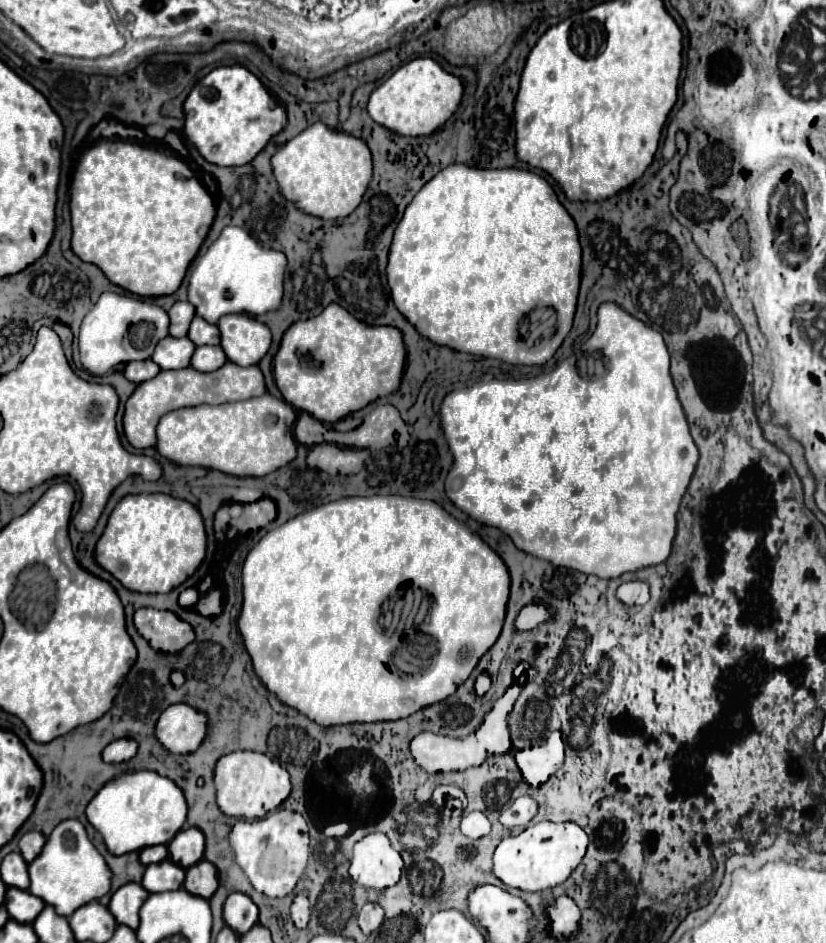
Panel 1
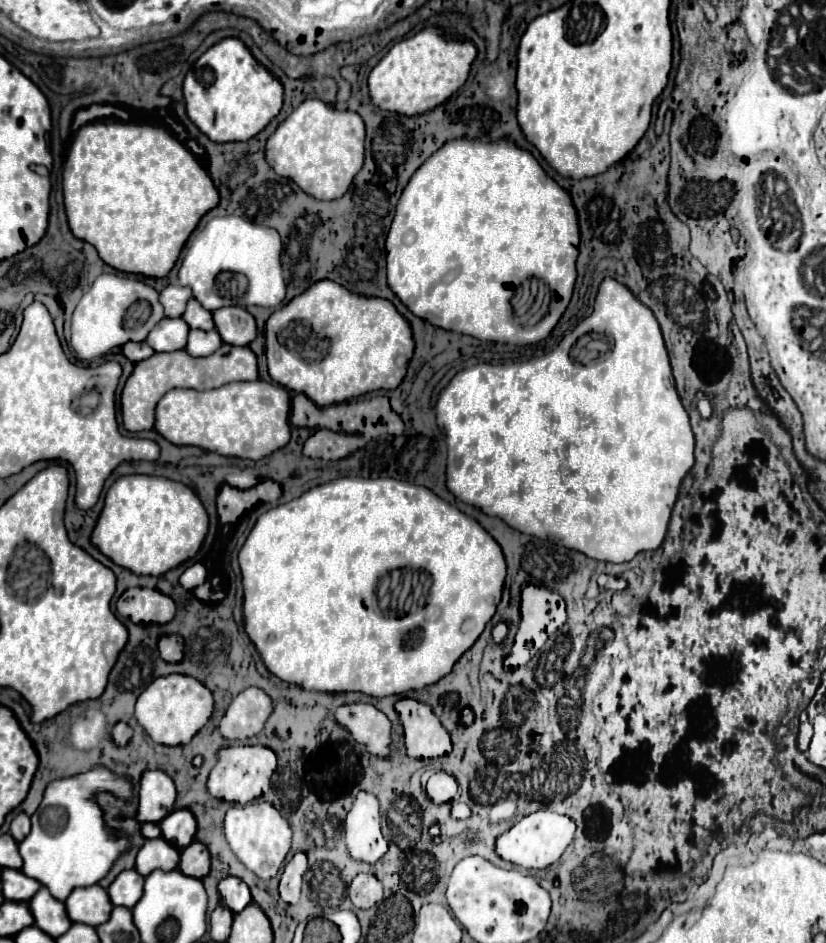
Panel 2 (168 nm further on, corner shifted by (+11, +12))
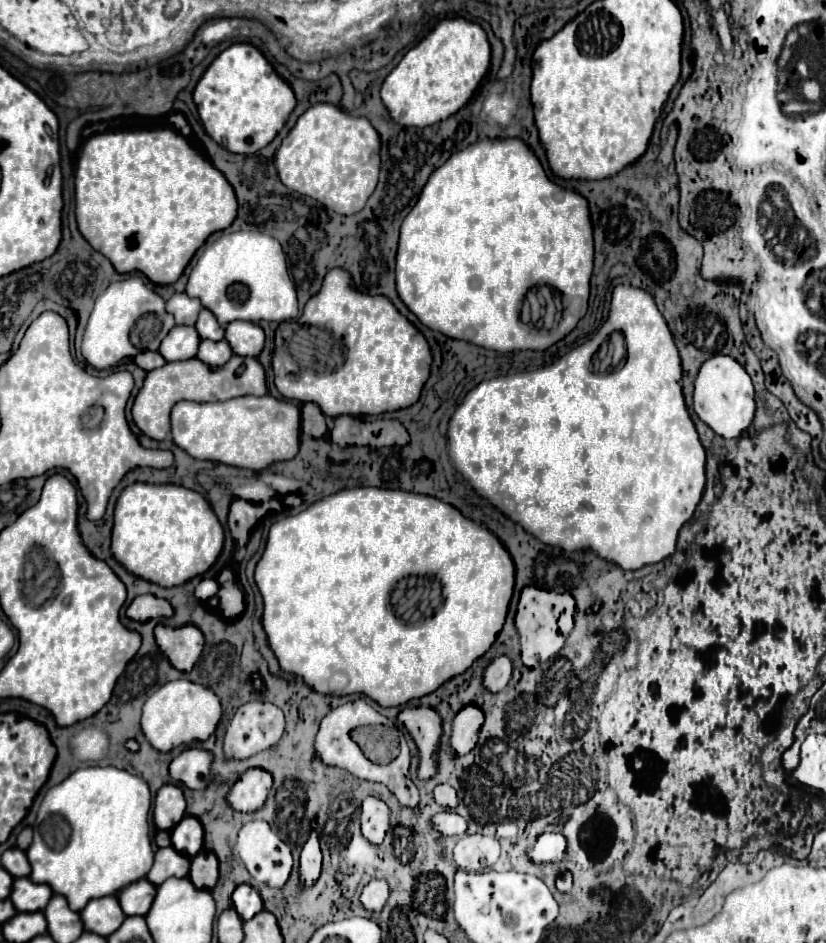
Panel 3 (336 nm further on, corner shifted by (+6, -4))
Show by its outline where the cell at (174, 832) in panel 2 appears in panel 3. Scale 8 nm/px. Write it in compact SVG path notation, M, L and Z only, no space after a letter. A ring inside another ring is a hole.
M184 816L174 828L172 828L172 846L182 852L184 856L196 856L202 850L204 844L204 830L198 818Z

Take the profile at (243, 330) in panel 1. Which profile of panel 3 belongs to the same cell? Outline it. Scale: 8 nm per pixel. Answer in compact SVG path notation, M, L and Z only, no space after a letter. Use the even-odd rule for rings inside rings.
M230 322L226 326L226 340L238 356L258 356L264 348L264 330L254 322Z

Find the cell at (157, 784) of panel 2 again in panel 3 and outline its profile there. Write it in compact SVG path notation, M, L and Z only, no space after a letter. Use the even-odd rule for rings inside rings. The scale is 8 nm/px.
M174 784L162 786L154 800L154 824L160 830L172 830L174 824L178 824L178 820L184 818L184 812L186 802L182 790Z

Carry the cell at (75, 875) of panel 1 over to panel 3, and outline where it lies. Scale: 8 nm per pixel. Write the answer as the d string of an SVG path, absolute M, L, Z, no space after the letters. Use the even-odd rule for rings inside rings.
M86 766L72 772L64 782L52 786L40 804L34 842L26 850L26 856L32 864L30 878L36 884L48 884L54 894L66 896L74 912L80 912L86 902L94 898L118 894L124 886L144 878L150 870L154 858L148 828L150 806L150 788L140 776L116 766Z

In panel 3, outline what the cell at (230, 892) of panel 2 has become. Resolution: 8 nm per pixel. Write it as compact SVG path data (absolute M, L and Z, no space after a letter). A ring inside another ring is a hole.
M240 884L232 894L232 902L234 902L236 912L244 920L250 920L254 914L264 910L264 904L262 904L262 898L260 898L258 890L250 884Z

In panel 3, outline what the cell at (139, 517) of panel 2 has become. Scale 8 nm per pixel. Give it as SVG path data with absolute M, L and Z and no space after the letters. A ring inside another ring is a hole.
M134 482L126 486L114 508L112 554L132 574L160 586L178 586L194 576L204 574L220 556L224 546L224 528L218 522L208 500L184 486L176 484L144 484Z

